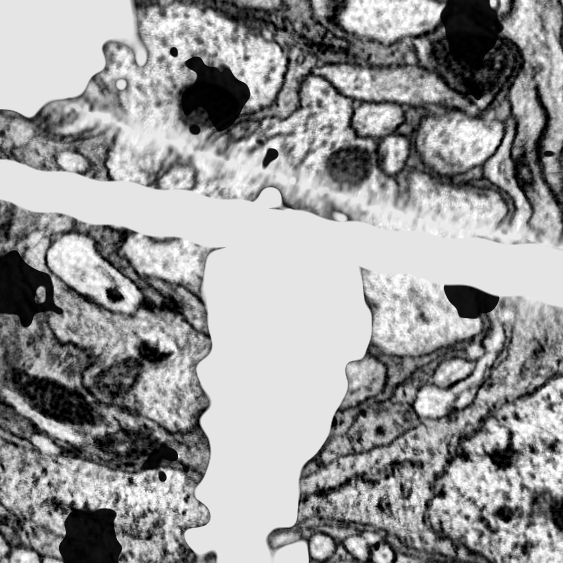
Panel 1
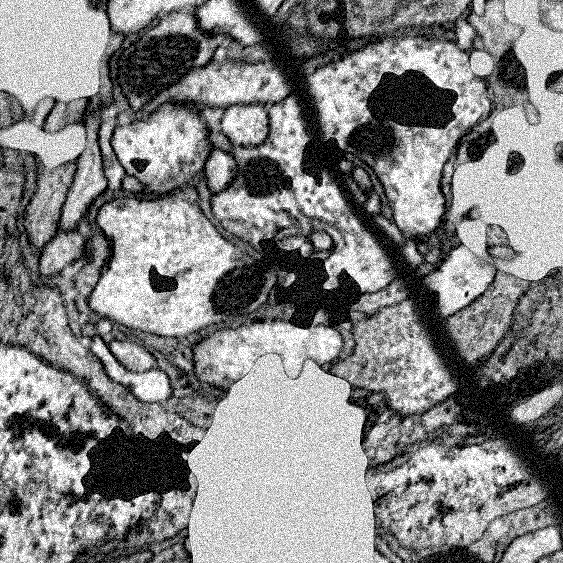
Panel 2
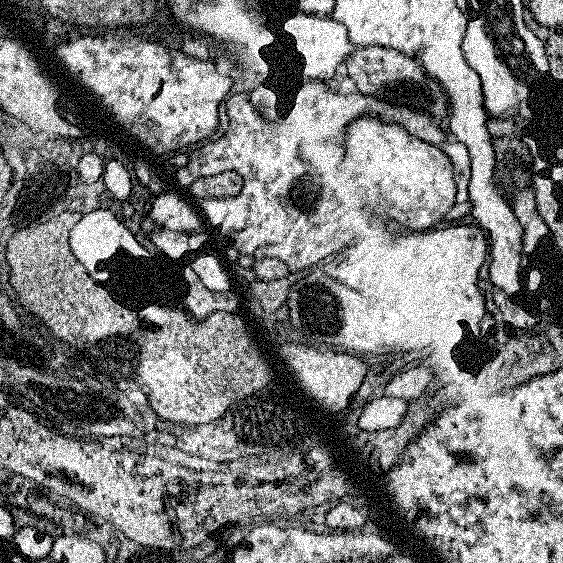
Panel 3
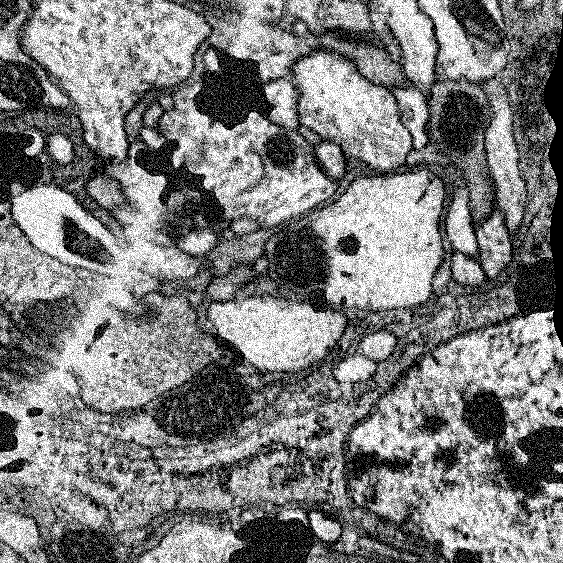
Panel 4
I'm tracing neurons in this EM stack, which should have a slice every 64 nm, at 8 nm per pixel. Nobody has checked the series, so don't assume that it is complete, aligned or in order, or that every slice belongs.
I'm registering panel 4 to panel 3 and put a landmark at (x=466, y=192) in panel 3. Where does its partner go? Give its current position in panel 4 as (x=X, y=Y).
(x=417, y=139)

